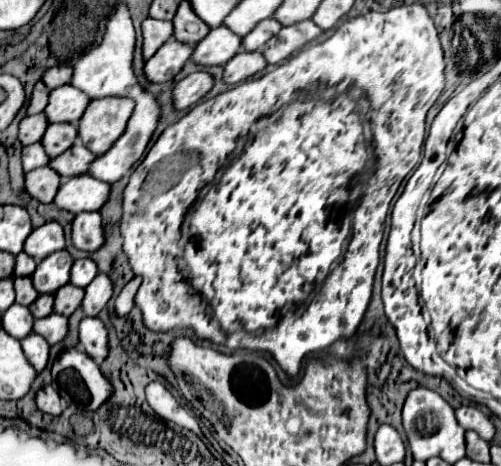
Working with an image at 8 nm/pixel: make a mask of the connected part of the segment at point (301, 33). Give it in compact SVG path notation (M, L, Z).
M304 20L294 26L284 26L280 34L268 40L262 54L268 64L280 64L288 60L294 52L298 52L302 46L316 40L318 36L322 36L322 30L312 20Z

